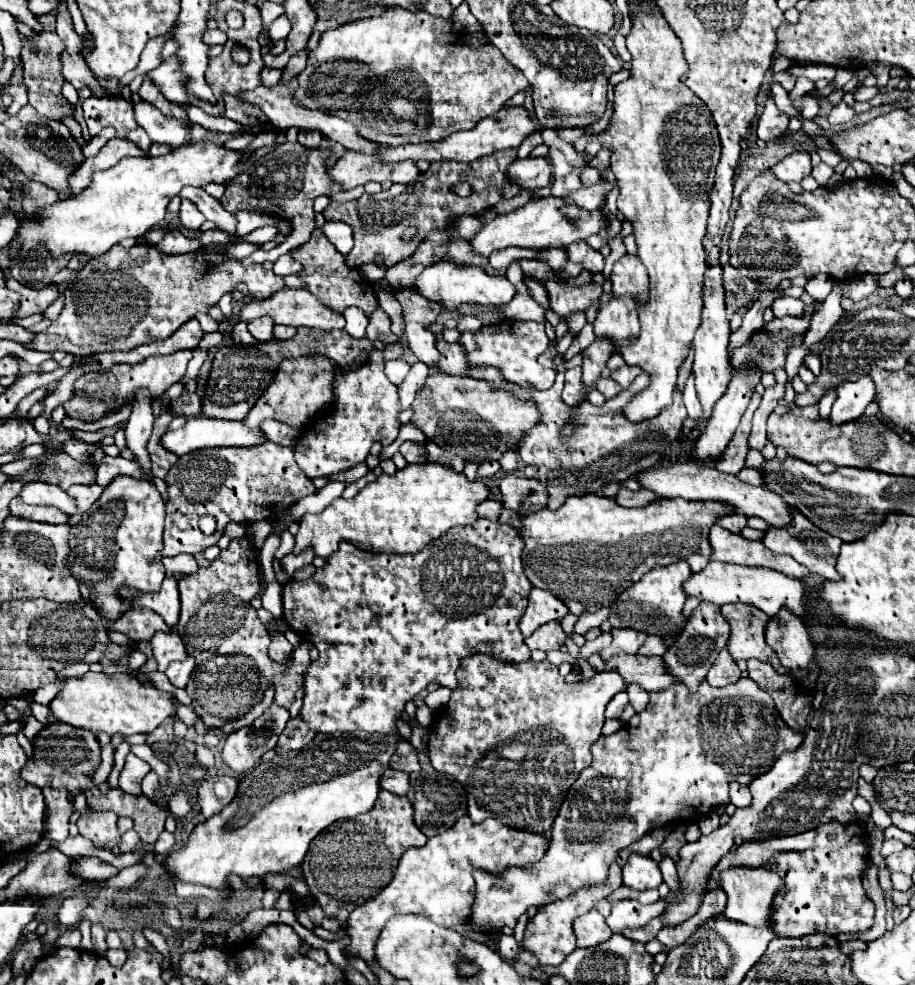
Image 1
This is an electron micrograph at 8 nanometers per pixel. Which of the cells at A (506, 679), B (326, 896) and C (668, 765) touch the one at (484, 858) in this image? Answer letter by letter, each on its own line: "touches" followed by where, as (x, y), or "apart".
A: touches (504, 824)
B: touches (387, 884)
C: touches (502, 873)

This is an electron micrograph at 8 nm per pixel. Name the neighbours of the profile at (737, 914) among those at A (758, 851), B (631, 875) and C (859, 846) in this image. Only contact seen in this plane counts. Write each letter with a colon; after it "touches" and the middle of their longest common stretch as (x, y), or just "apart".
A: touches (739, 867)
B: apart
C: touches (776, 895)

